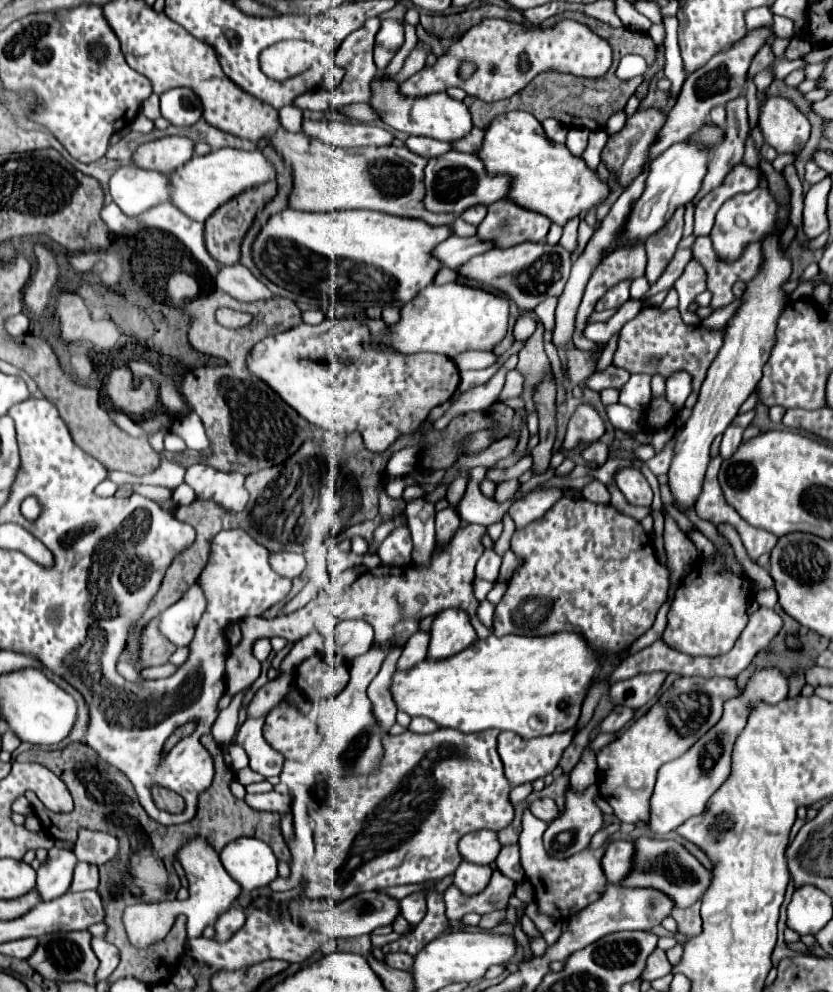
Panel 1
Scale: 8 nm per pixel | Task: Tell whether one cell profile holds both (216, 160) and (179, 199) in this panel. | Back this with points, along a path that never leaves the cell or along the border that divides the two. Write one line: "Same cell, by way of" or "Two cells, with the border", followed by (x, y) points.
Same cell, by way of (202, 181)

